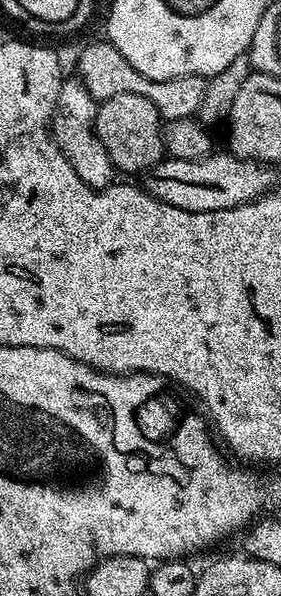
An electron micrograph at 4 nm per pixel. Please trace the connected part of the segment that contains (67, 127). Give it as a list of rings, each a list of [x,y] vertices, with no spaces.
[[[66,78],[59,89],[59,97],[55,101],[55,110],[51,120],[53,139],[59,145],[67,165],[79,173],[79,181],[83,181],[93,191],[102,191],[115,182],[115,168],[111,157],[107,157],[107,149],[103,149],[103,141],[99,141],[95,129],[98,100],[85,90],[80,78]]]

